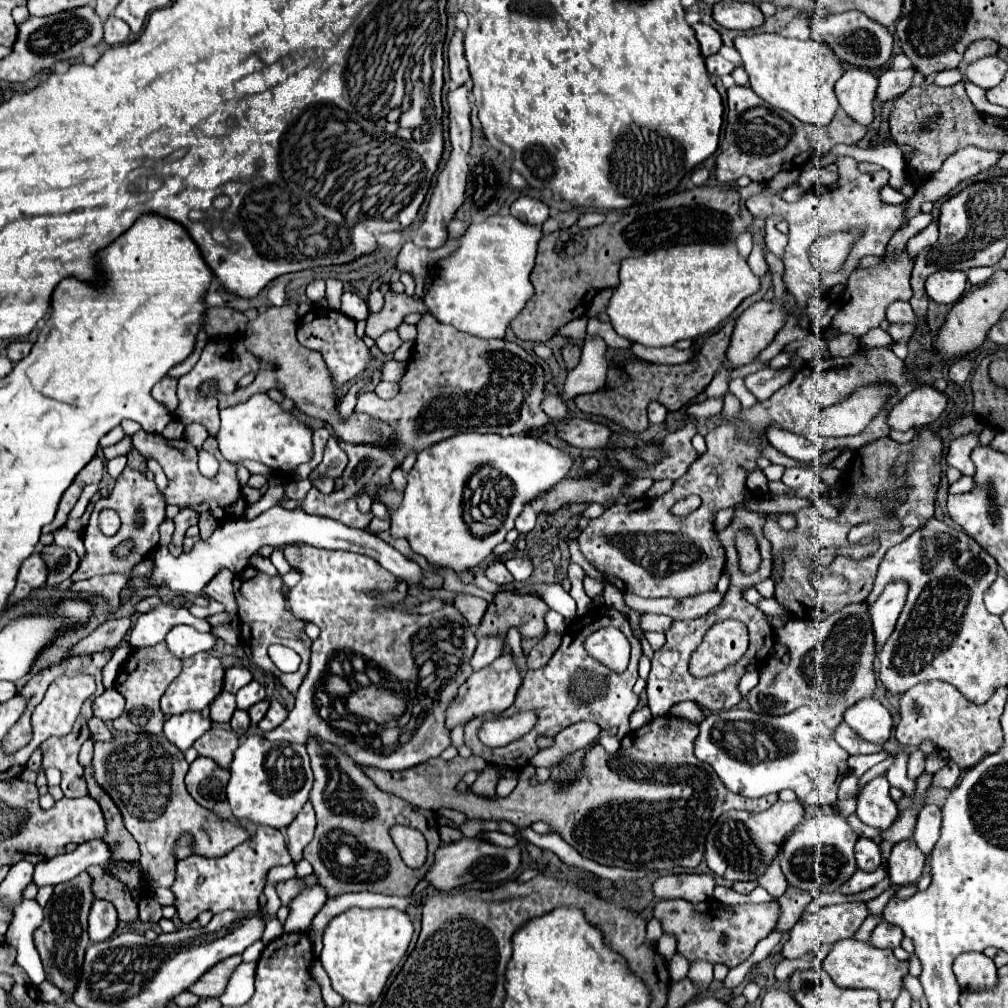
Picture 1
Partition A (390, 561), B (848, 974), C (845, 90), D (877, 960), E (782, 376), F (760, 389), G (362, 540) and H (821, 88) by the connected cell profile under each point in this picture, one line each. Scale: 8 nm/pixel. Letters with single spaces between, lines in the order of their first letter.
A G
B D
C
E F
H

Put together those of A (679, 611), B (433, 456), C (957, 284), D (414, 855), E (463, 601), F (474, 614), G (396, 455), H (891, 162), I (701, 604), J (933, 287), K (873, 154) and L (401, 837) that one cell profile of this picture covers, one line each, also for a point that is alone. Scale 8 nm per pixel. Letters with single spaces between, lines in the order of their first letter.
A I
B
C J
D L
E F
G
H K

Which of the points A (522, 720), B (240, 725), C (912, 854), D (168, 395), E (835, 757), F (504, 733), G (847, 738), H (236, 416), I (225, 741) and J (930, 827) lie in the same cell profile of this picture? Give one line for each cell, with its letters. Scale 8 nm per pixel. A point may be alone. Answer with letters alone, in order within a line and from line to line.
A F
B
C
D
E
G
H
I
J

